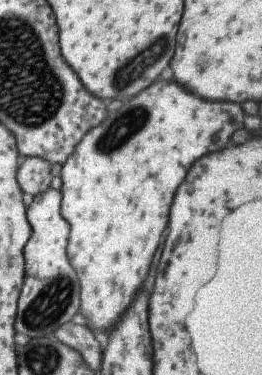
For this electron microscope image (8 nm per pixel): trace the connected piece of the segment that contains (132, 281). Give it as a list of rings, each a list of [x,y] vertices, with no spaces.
[[[159,81],[125,101],[111,113],[111,121],[101,121],[90,129],[62,163],[61,217],[69,223],[67,257],[79,281],[79,313],[89,321],[88,329],[109,333],[131,305],[133,297],[145,285],[161,231],[167,225],[167,213],[175,189],[185,179],[193,161],[205,153],[223,149],[233,131],[243,127],[243,113],[231,103],[209,103],[185,93],[173,81]]]

